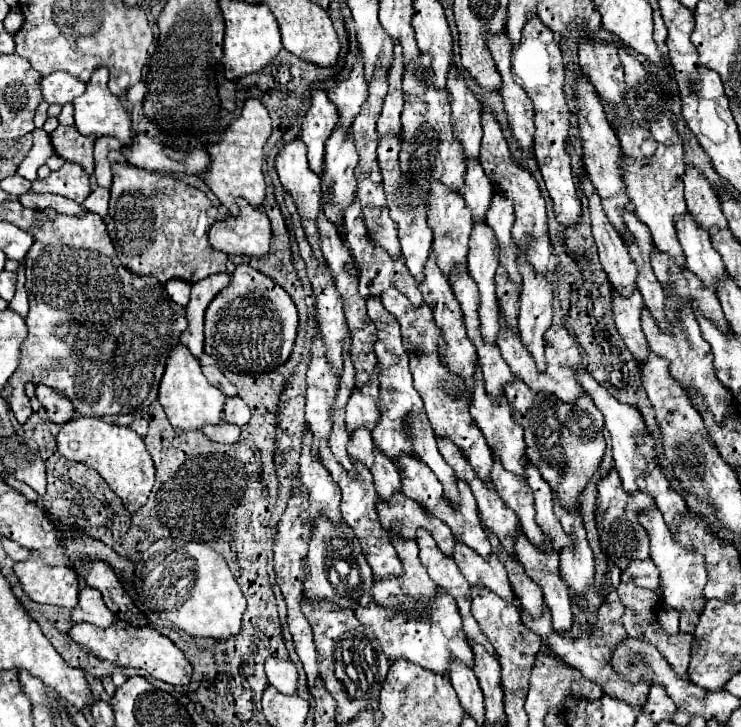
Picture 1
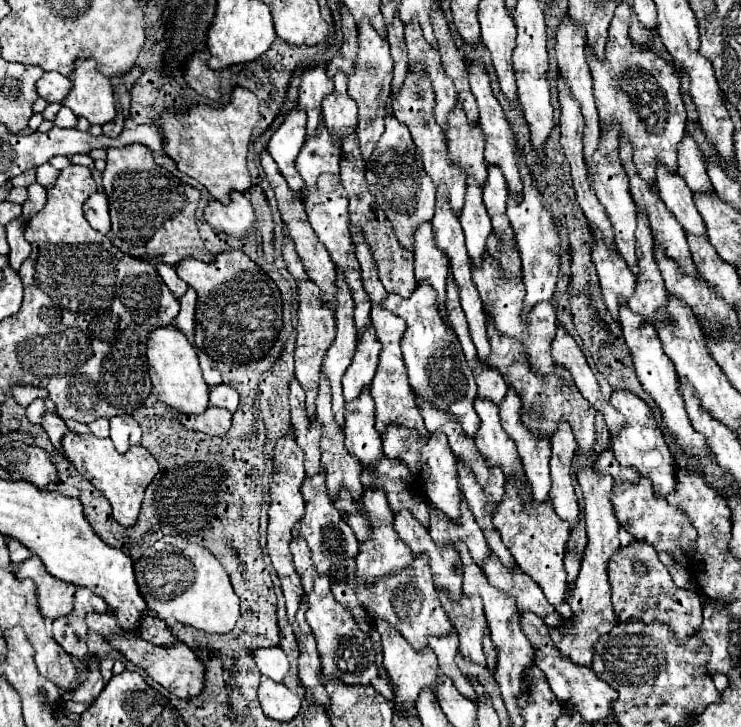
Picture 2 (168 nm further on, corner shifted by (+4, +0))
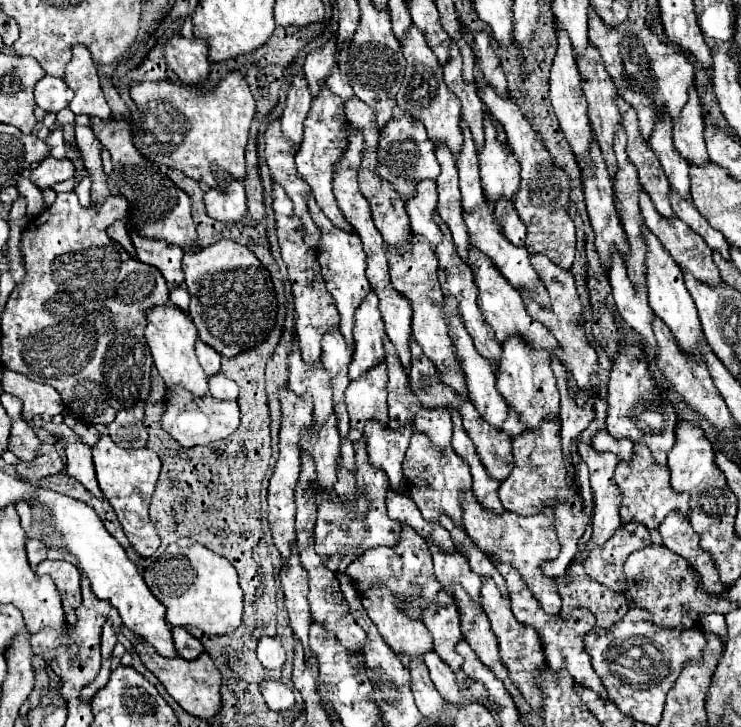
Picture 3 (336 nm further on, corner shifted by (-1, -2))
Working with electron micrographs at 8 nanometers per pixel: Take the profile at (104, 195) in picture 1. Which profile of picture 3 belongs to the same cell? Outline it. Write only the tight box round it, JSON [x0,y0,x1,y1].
[107,221,135,257]

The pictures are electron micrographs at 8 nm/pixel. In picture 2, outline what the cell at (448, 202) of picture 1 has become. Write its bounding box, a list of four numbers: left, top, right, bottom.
[394,73,466,217]

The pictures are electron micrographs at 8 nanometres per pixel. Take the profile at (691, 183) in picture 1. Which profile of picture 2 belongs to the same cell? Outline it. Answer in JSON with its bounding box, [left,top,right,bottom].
[678,135,712,193]

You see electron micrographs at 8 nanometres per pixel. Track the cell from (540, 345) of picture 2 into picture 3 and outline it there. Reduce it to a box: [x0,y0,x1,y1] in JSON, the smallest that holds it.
[463,199,549,307]

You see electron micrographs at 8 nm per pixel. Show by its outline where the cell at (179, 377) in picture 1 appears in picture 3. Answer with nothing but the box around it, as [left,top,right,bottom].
[145,305,207,395]

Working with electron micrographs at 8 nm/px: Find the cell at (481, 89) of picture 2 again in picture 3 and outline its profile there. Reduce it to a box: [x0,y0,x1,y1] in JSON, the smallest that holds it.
[475,31,507,95]

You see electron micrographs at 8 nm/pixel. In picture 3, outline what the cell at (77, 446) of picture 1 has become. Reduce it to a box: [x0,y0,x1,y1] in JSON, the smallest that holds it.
[93,435,161,559]

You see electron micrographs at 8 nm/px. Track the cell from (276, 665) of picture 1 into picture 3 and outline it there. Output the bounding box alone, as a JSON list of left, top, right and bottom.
[257,637,285,671]

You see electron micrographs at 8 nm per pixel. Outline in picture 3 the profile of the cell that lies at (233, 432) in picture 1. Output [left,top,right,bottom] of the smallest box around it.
[161,385,239,447]

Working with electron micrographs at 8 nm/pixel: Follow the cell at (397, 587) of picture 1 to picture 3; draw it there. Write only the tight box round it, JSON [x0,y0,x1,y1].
[315,439,401,573]

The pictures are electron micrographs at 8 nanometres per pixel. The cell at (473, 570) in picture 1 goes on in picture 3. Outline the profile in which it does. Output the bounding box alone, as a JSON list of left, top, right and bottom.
[403,433,471,525]

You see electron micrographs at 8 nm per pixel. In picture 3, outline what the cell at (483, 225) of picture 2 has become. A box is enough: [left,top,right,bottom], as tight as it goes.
[457,117,485,209]

